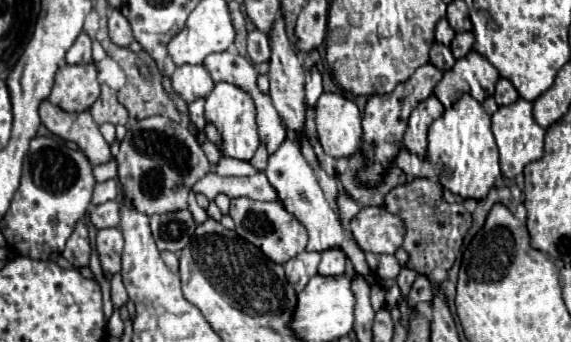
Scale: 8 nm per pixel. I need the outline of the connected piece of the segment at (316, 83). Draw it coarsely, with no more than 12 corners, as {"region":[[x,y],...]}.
{"region":[[317,68],[309,72],[305,84],[307,106],[315,108],[323,92]]}

